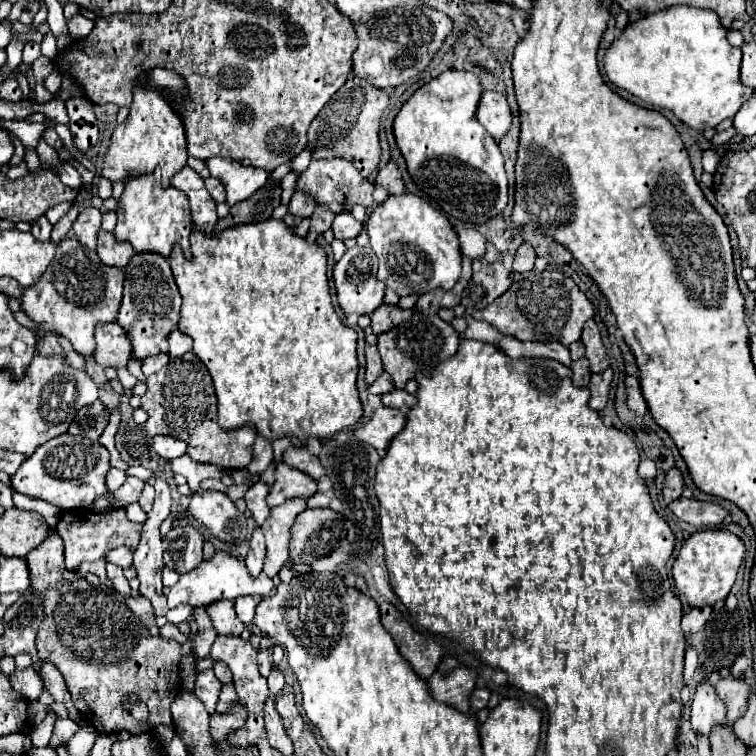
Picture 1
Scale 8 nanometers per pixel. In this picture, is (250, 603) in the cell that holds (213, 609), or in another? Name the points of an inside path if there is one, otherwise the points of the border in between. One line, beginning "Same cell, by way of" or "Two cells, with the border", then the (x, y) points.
Two cells, with the border (234, 601), (234, 610), (236, 611), (236, 616), (238, 616), (238, 618), (245, 625)

